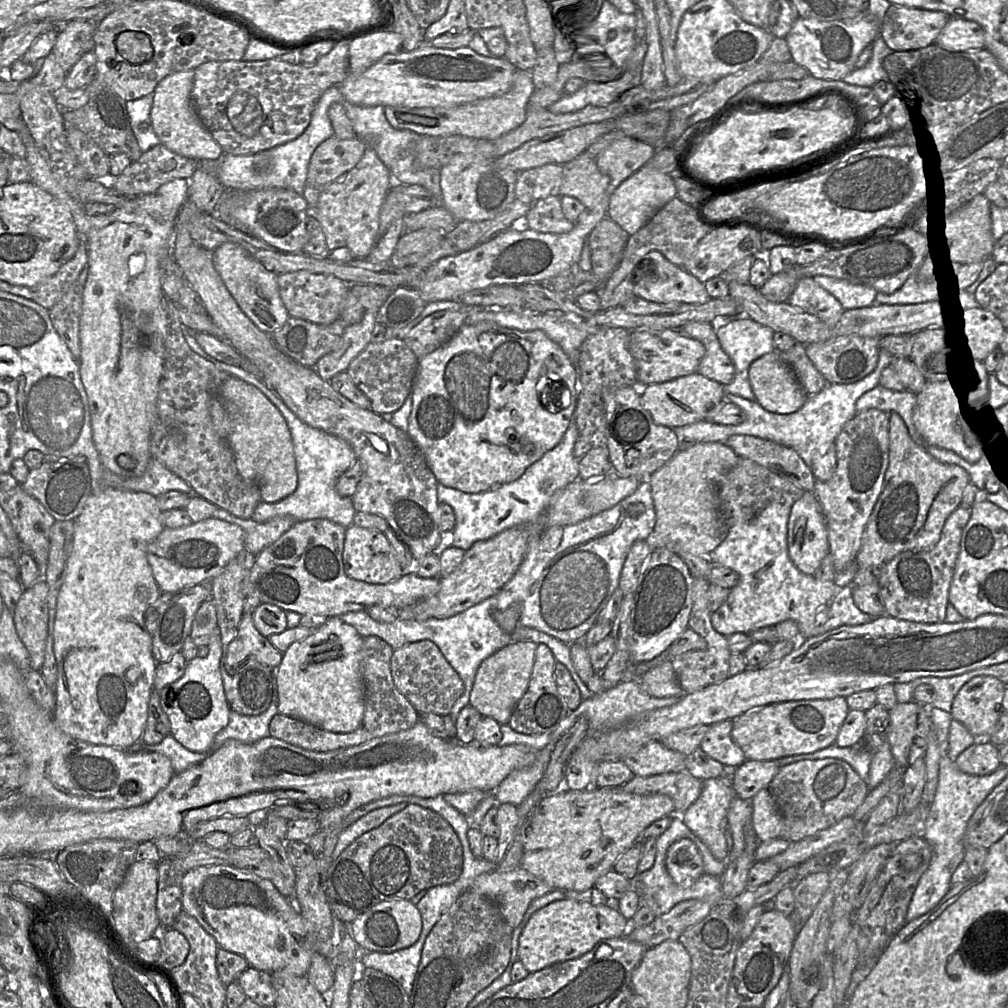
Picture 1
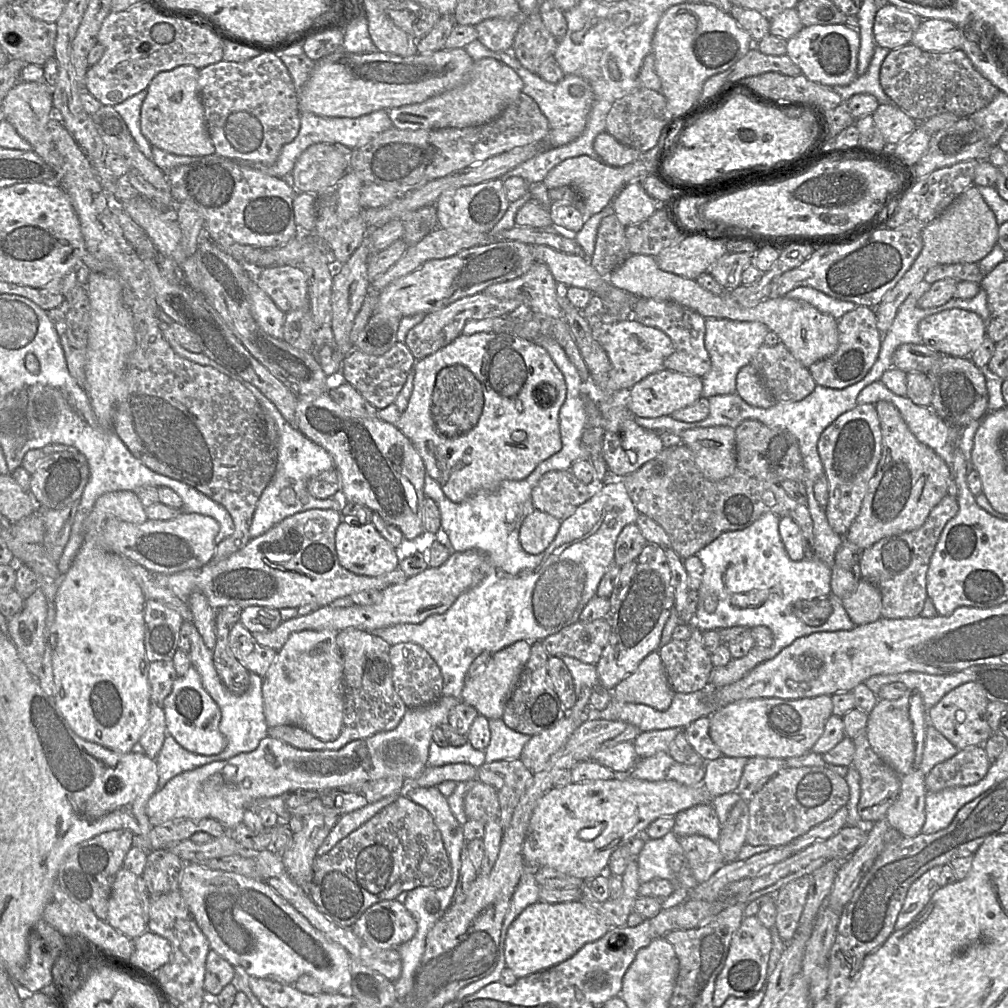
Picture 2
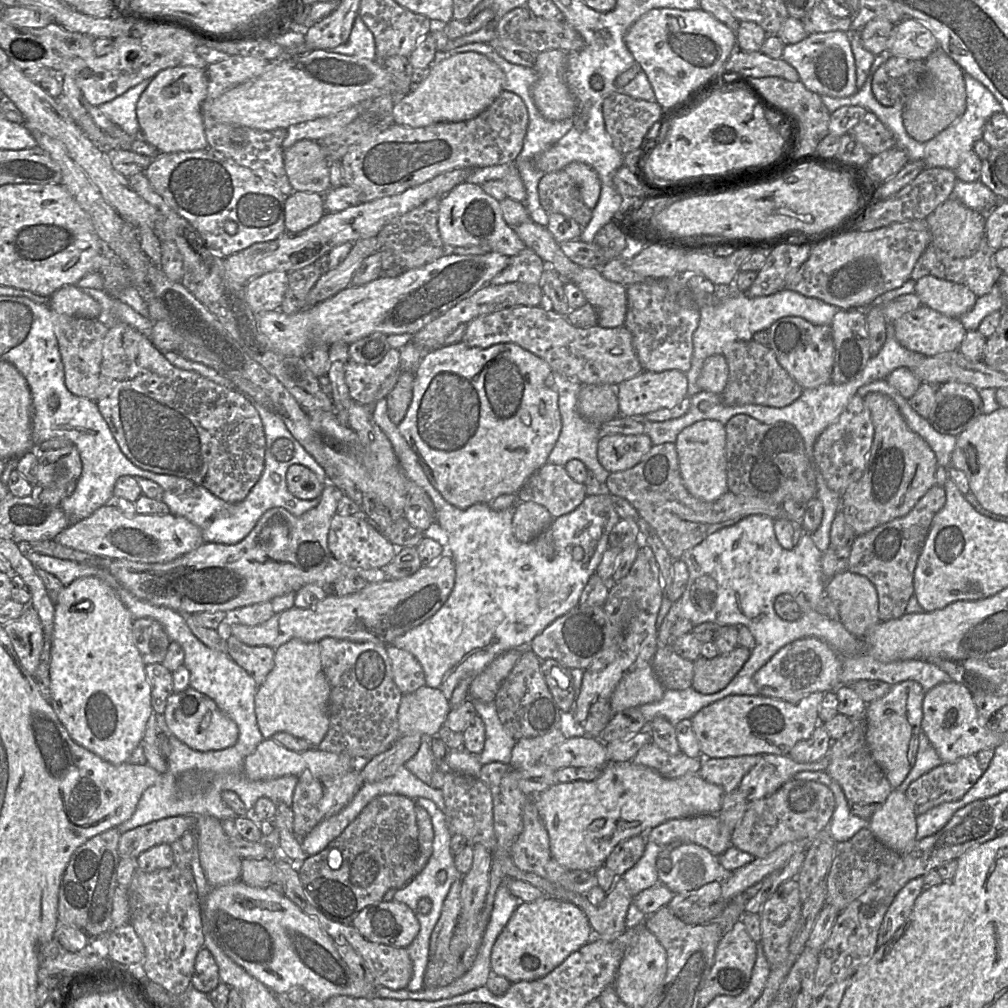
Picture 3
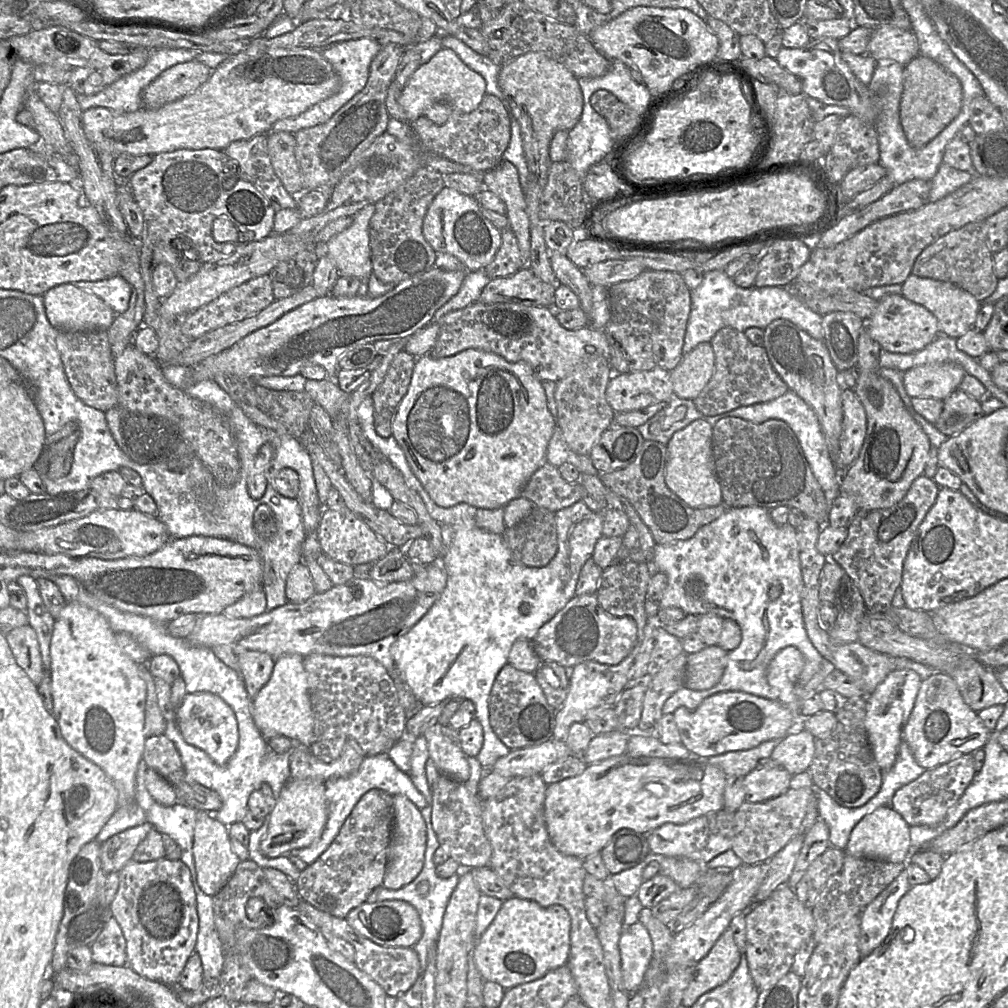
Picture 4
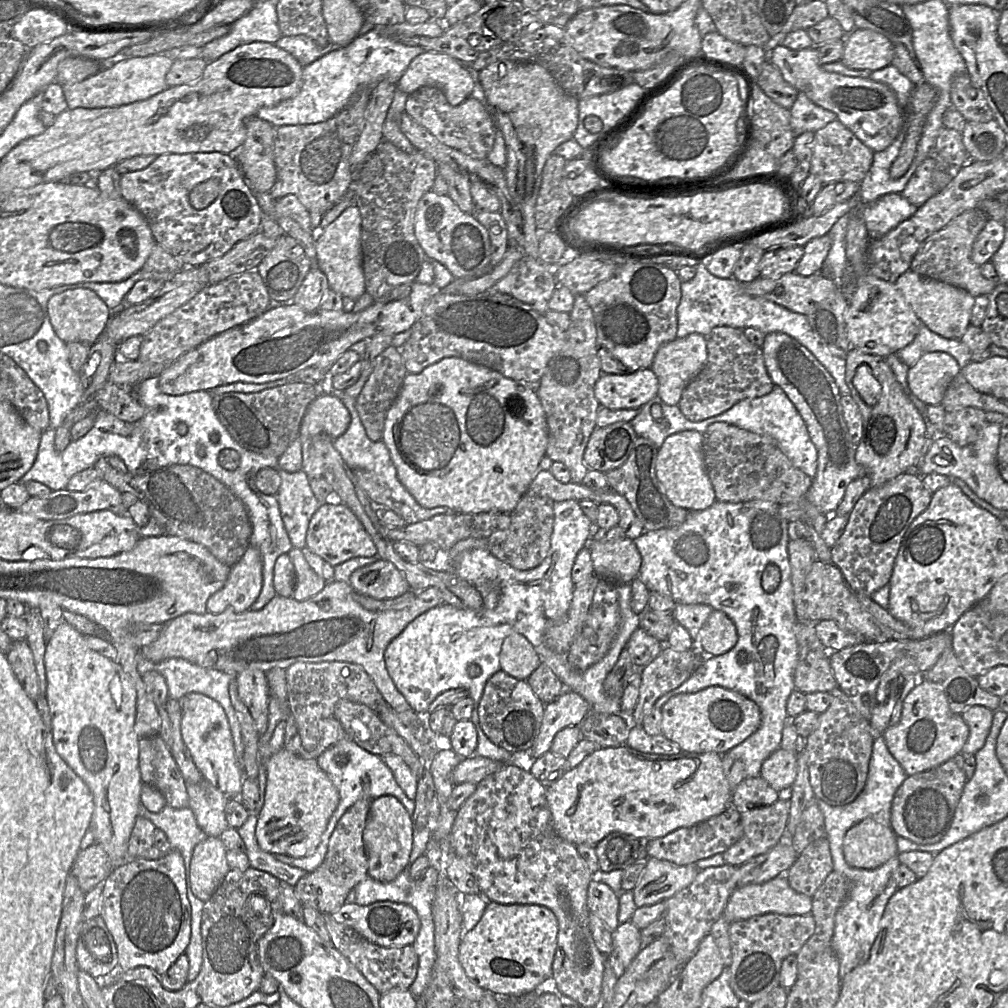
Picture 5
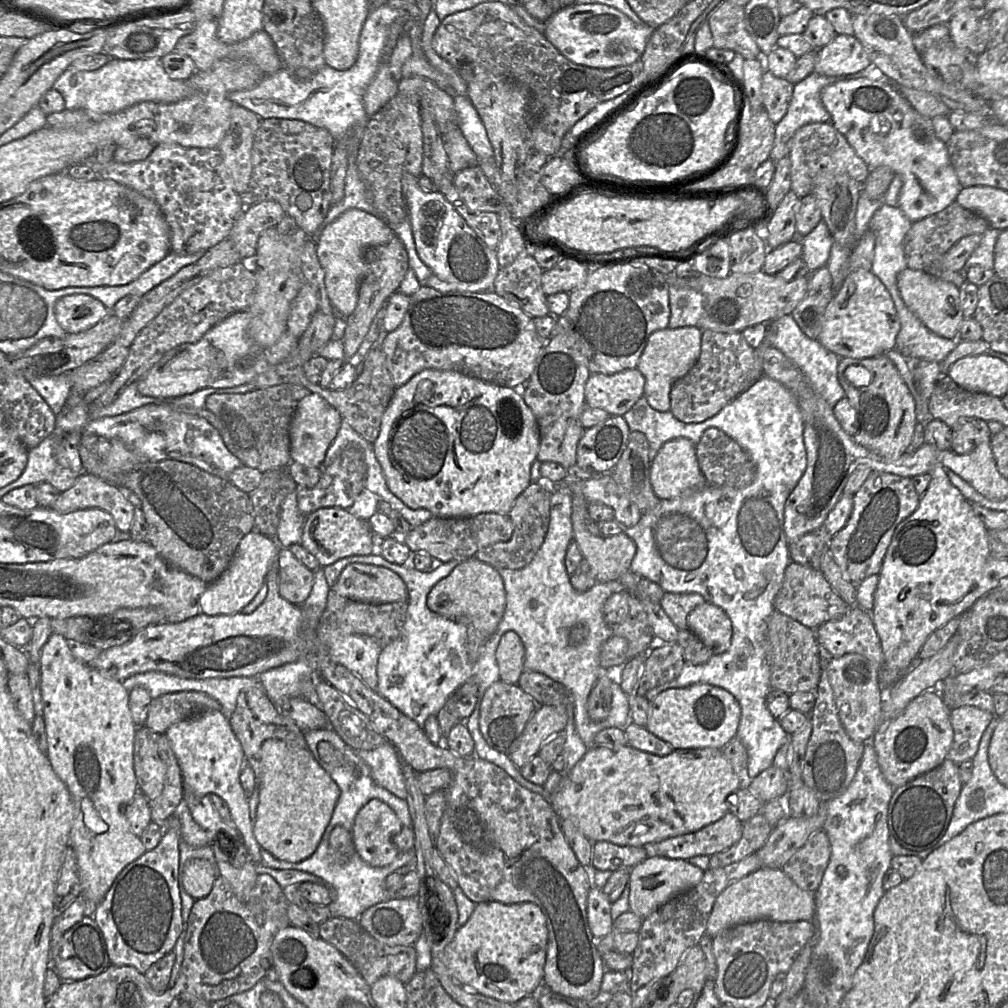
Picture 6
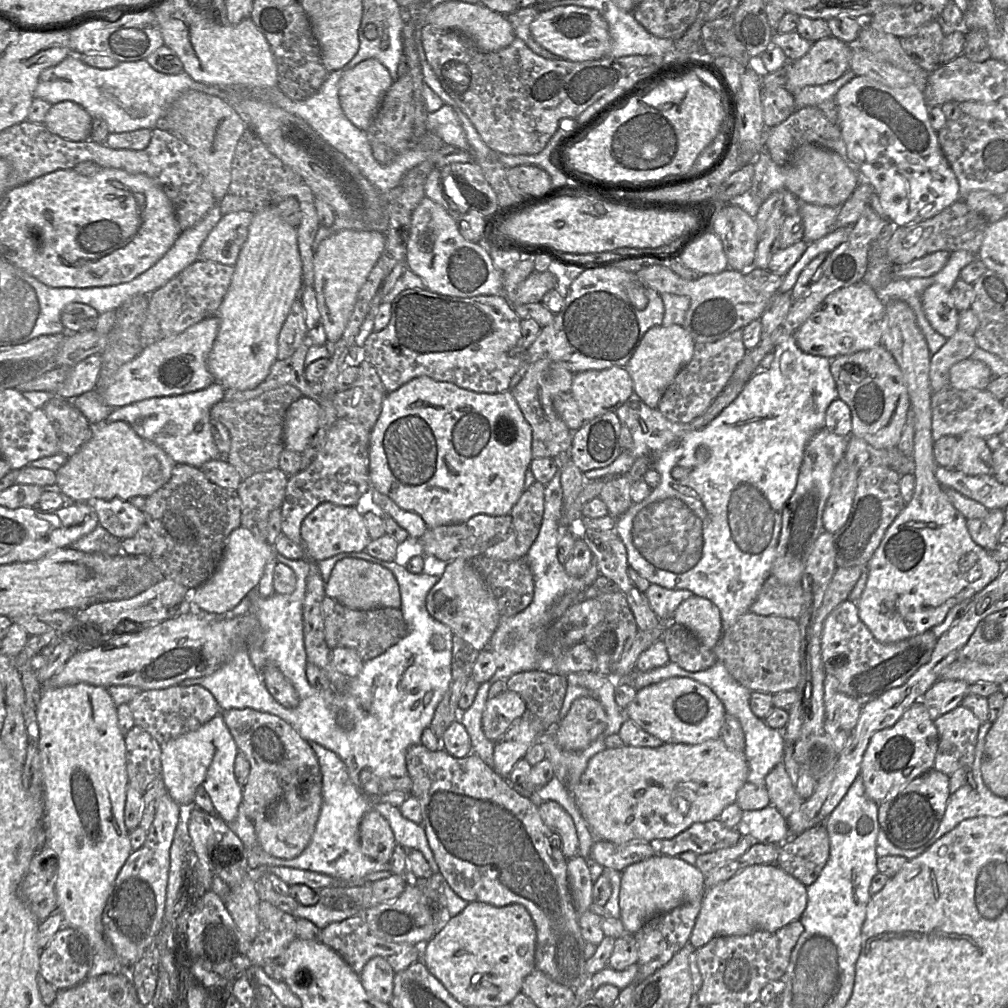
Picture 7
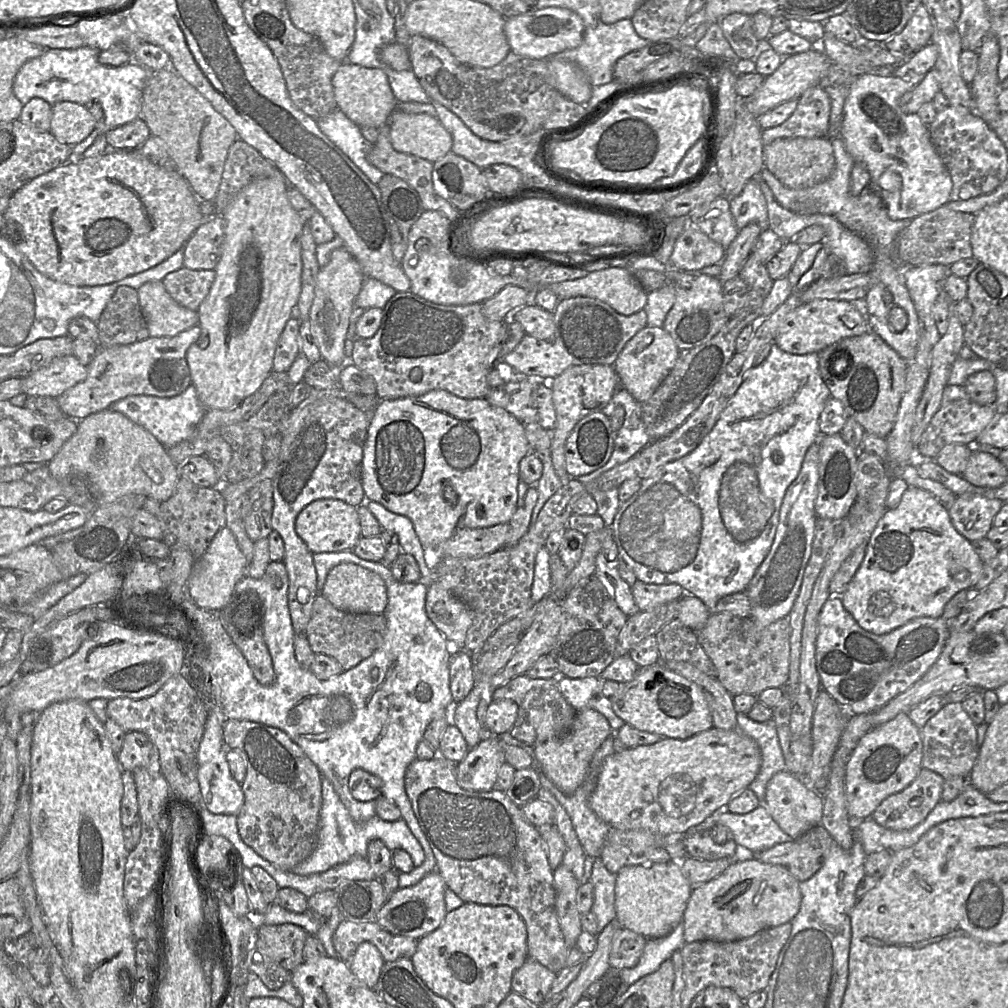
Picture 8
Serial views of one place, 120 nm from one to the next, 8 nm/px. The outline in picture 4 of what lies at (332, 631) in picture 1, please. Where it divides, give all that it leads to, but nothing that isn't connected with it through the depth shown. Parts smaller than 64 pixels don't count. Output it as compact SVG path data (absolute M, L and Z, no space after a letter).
M287 654L275 660L269 681L252 699L252 717L255 725L266 740L286 736L296 745L308 748L314 736L314 714L309 696L304 656Z

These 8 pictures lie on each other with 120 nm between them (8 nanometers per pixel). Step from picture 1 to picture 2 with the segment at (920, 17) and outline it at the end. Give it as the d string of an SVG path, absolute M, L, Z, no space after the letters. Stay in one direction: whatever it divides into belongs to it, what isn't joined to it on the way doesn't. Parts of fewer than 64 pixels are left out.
M886 3L875 16L875 43L890 51L908 45L922 21L914 12Z

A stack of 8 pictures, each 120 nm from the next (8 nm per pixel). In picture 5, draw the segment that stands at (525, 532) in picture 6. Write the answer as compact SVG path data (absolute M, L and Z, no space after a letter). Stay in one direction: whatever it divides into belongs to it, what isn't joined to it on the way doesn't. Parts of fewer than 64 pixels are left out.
M527 491L510 512L511 523L505 530L493 533L487 541L486 549L499 560L517 570L528 570L538 566L547 556L553 532L554 509L549 498Z

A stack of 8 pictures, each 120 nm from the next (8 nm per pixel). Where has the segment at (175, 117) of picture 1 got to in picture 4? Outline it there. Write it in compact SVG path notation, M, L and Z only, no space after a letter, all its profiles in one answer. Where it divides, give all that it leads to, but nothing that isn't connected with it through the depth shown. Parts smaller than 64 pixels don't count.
M194 59L178 63L157 76L142 92L142 107L158 109L197 90L212 70Z

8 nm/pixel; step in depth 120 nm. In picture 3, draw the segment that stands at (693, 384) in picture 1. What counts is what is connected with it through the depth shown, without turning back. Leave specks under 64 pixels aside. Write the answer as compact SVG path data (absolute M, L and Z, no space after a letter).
M678 370L642 371L619 383L616 395L622 416L644 417L662 408L673 408L688 397L688 379Z

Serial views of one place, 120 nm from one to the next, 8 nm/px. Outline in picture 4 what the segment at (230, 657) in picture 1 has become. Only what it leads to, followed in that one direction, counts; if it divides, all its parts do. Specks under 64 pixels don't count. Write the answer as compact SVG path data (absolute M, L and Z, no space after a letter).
M256 650L236 651L236 655L247 693L252 700L269 681L276 659Z

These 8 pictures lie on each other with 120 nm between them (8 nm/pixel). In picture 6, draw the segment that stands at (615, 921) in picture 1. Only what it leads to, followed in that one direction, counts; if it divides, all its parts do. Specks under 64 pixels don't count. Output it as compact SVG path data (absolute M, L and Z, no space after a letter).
M479 902L446 947L447 967L465 986L514 1004L543 984L547 944L546 918L535 903Z

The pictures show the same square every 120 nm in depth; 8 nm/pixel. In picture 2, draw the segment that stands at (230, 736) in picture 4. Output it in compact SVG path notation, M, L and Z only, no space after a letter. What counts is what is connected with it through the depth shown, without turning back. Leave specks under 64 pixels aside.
M190 667L183 677L177 677L171 693L163 702L167 734L191 753L215 755L227 746L225 736L219 730L221 711L217 703L204 689L200 676L194 667Z

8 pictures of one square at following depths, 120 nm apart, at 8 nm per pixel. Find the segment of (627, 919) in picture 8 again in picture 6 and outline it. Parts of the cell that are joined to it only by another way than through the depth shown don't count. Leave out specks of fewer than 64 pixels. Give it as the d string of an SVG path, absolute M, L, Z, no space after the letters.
M659 855L647 857L630 869L630 911L644 920L671 899L699 884L703 875L704 871L692 865L688 860L668 859Z

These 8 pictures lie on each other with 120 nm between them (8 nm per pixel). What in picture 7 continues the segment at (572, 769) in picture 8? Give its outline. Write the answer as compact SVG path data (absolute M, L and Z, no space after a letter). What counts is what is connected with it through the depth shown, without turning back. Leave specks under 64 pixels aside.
M581 697L573 702L567 715L554 728L554 737L565 750L583 750L605 731L607 723L601 702L594 697Z

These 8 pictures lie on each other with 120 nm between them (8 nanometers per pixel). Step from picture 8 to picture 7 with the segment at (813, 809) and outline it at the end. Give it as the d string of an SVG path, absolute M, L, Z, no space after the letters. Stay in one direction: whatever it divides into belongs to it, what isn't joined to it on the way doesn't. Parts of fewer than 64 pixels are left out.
M782 761L767 774L764 787L768 793L770 805L776 808L785 819L803 802L796 793Z

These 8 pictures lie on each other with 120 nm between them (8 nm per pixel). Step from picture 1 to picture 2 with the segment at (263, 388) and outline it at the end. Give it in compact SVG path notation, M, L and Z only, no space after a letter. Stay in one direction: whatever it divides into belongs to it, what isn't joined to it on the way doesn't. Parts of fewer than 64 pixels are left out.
M161 309L157 312L157 317L162 324L165 339L169 342L176 354L194 363L213 367L219 372L229 376L230 378L239 381L243 386L245 386L252 392L265 415L272 418L275 422L278 433L278 439L276 442L276 468L271 480L264 488L257 502L249 529L251 538L261 536L277 523L296 513L304 512L310 509L333 509L340 512L344 504L347 502L344 497L343 499L340 499L338 497L319 499L313 497L307 491L307 483L311 477L334 468L334 463L329 453L321 446L308 439L295 426L288 423L276 408L276 406L267 397L265 397L262 392L253 384L247 382L237 374L230 372L224 366L208 358L203 353L193 353L182 347L176 340L174 333L169 327L169 325L174 321Z

